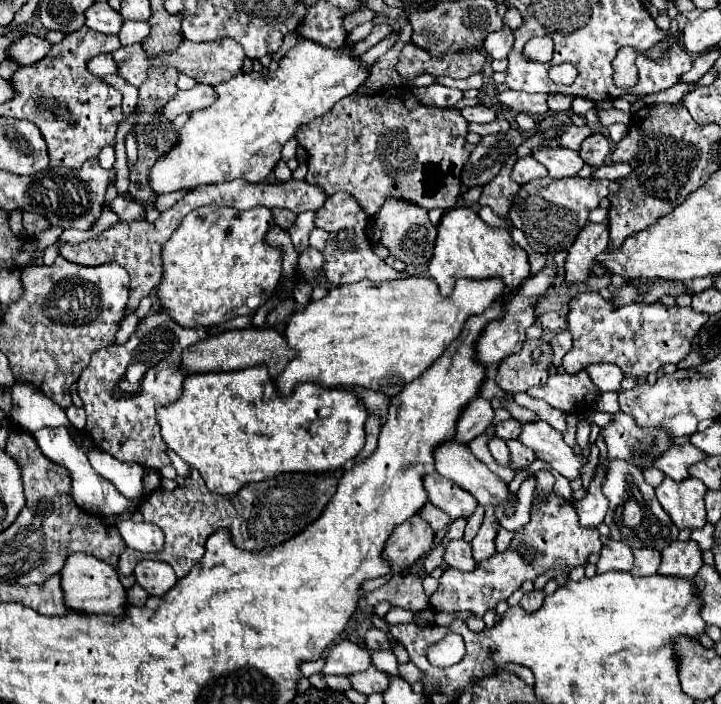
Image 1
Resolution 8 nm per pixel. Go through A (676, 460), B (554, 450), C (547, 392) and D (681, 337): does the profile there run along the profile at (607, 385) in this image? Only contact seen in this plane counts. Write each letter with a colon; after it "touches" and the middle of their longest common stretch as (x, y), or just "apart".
A: apart
B: apart
C: touches (592, 381)
D: touches (609, 363)

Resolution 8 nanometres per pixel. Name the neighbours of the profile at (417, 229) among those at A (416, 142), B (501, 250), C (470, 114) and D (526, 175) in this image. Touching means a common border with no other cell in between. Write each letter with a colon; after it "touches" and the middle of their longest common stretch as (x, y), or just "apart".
A: touches (399, 199)
B: touches (433, 246)
C: apart
D: apart

